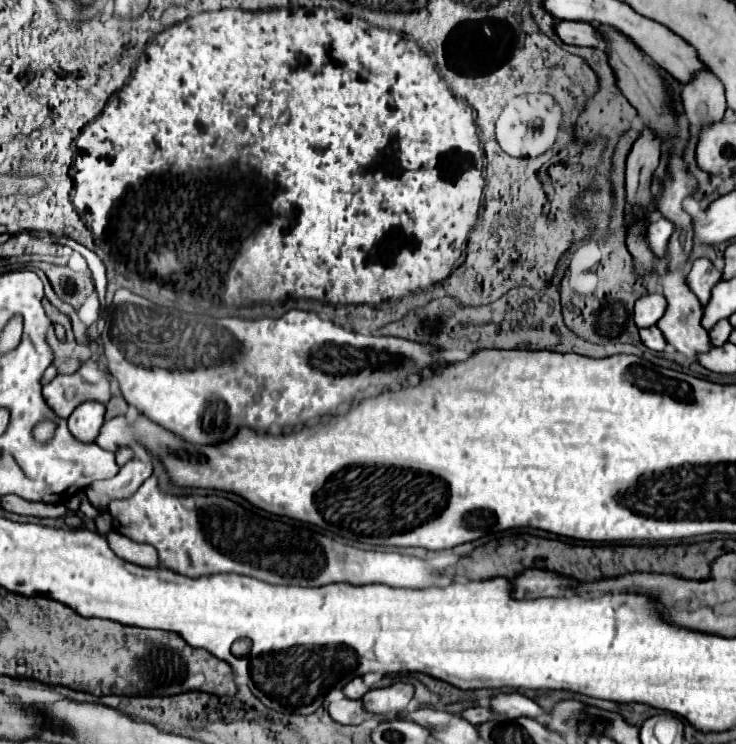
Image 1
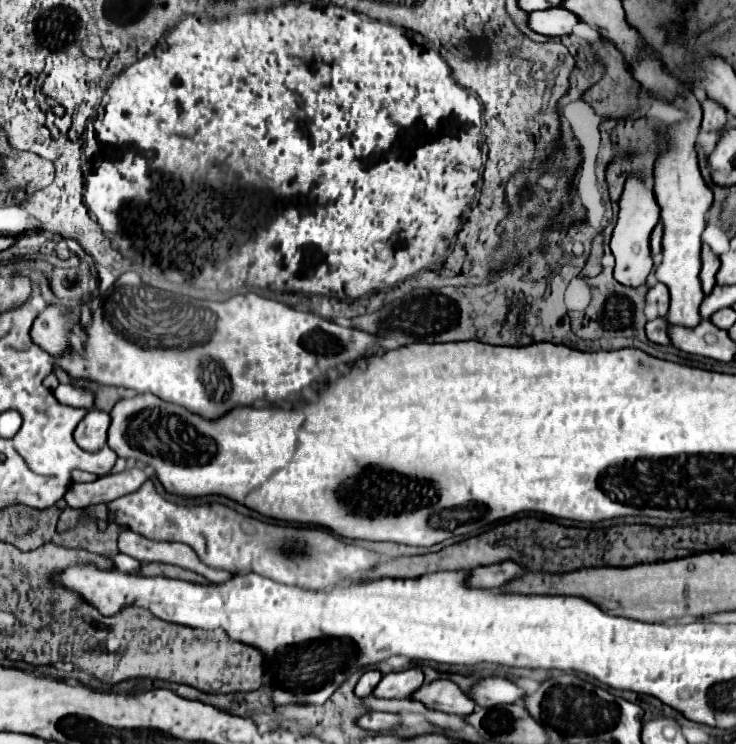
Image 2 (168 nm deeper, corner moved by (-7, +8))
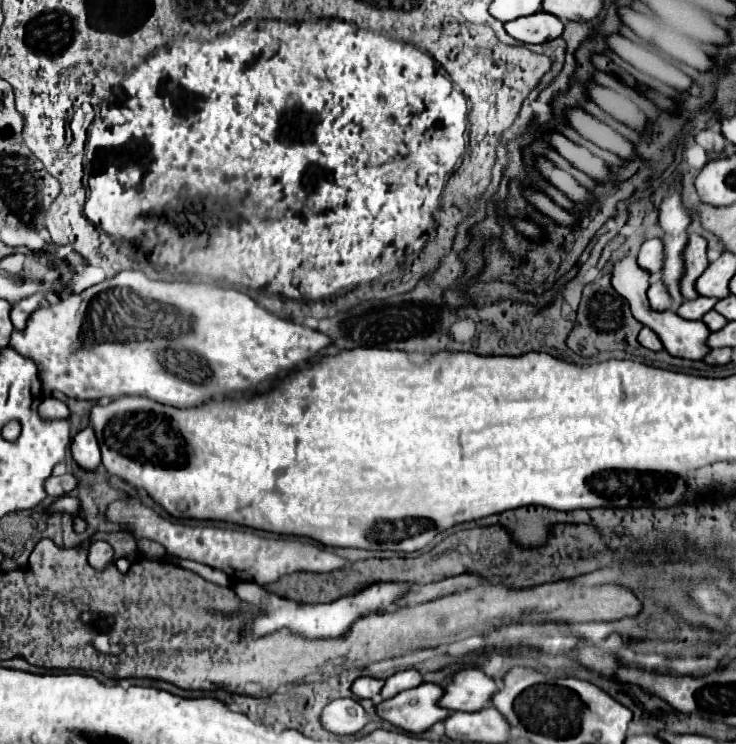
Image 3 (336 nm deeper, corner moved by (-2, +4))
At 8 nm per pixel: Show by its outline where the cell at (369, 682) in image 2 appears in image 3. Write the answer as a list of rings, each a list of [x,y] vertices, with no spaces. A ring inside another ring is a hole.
[[[363,676],[363,678],[357,678],[357,680],[353,682],[351,692],[353,692],[357,698],[373,698],[373,700],[377,700],[381,688],[383,688],[383,680]]]

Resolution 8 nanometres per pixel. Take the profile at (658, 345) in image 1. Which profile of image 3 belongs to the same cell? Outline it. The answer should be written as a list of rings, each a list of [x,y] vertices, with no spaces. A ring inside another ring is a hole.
[[[643,326],[641,332],[639,332],[639,344],[645,346],[645,348],[649,348],[649,350],[655,350],[655,352],[663,350],[663,344],[661,344],[659,336],[651,328],[647,328],[647,326]]]

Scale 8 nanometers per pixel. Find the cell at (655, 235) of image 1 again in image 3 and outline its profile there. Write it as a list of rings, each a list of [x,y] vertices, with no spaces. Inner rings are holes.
[[[653,238],[653,240],[643,242],[643,246],[639,250],[639,256],[637,256],[637,262],[647,272],[657,274],[663,266],[663,244],[661,244],[661,240]]]

